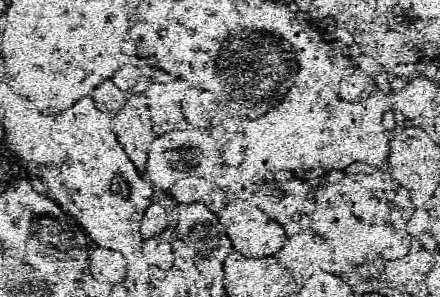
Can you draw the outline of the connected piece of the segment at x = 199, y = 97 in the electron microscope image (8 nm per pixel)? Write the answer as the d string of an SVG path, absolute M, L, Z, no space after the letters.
M189 87L183 91L181 111L183 111L183 117L189 123L189 127L203 129L203 127L209 127L209 121L217 113L217 101L211 93Z

